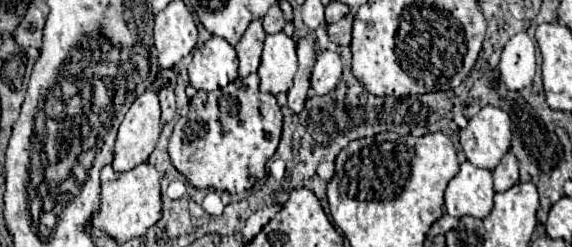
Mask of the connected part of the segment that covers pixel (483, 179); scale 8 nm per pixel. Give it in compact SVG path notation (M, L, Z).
M470 161L460 165L456 177L448 183L444 201L452 217L486 217L494 207L494 181L492 171L474 167Z

